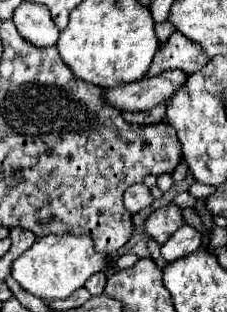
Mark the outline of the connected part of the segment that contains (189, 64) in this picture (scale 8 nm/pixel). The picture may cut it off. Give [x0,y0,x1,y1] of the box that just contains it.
[144,32,208,78]

